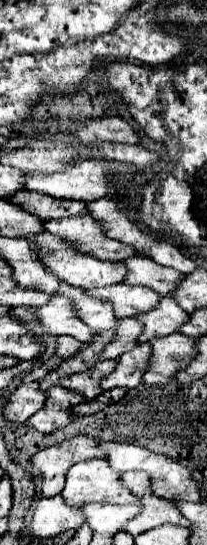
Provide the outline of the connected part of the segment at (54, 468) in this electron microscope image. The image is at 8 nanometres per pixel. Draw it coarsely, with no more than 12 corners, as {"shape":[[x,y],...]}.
{"shape":[[75,436],[31,458],[43,478],[41,496],[59,494],[67,468],[105,458],[99,440]]}

